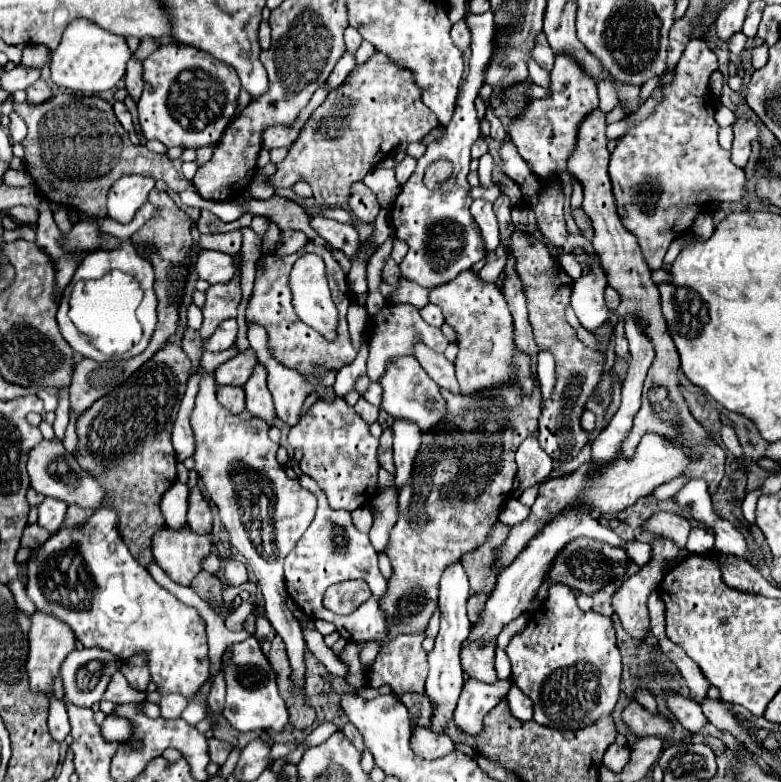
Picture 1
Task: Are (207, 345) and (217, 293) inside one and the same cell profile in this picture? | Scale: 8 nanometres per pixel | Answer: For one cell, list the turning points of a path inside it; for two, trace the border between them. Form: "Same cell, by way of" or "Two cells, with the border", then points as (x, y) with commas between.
Two cells, with the border (203, 339), (210, 337), (211, 333), (214, 333), (215, 329), (224, 320), (230, 318), (236, 319)

